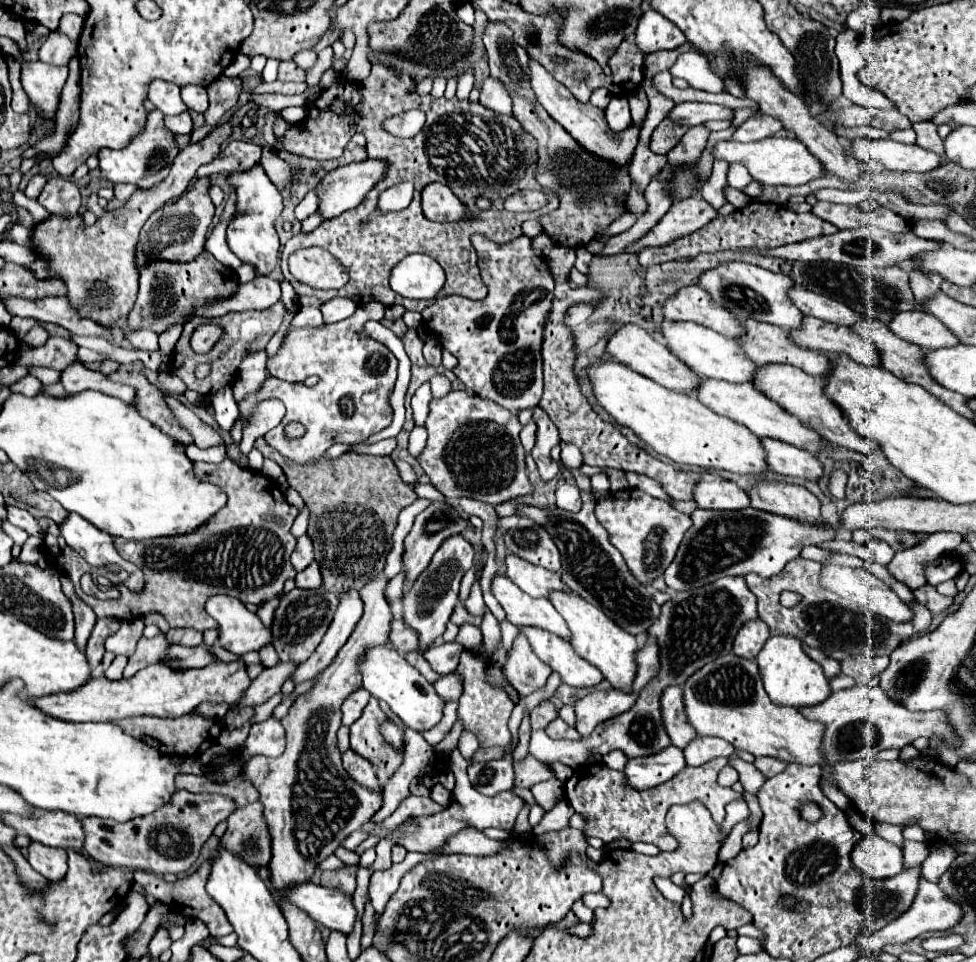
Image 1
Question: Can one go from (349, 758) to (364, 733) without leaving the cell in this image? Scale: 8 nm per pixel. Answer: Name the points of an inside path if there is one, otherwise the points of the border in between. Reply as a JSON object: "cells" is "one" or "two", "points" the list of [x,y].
{"cells":"two","points":[[350,747],[357,754],[360,754],[361,756],[363,756],[363,758],[366,758],[369,762],[371,762],[373,768],[375,769],[381,787]]}

